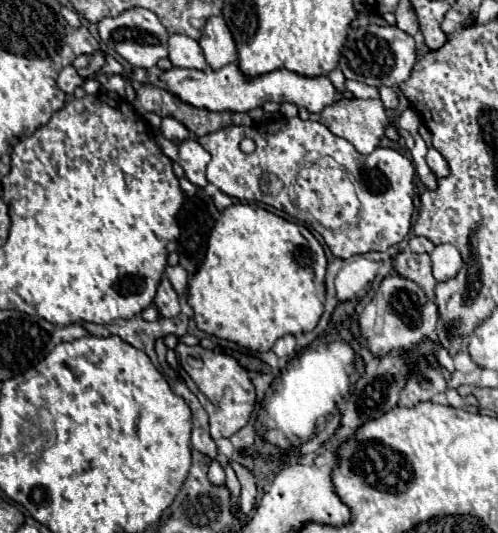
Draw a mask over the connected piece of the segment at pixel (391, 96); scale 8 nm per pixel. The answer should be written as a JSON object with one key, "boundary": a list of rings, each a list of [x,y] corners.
{"boundary":[[[380,87],[380,99],[386,109],[396,109],[398,107],[398,93],[392,87]]]}

